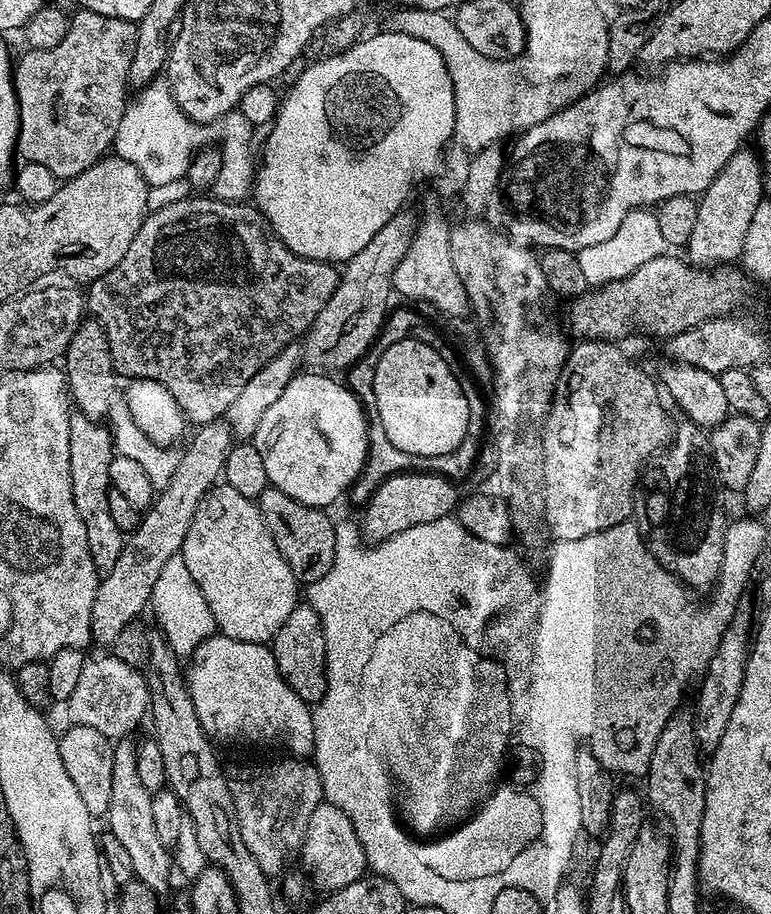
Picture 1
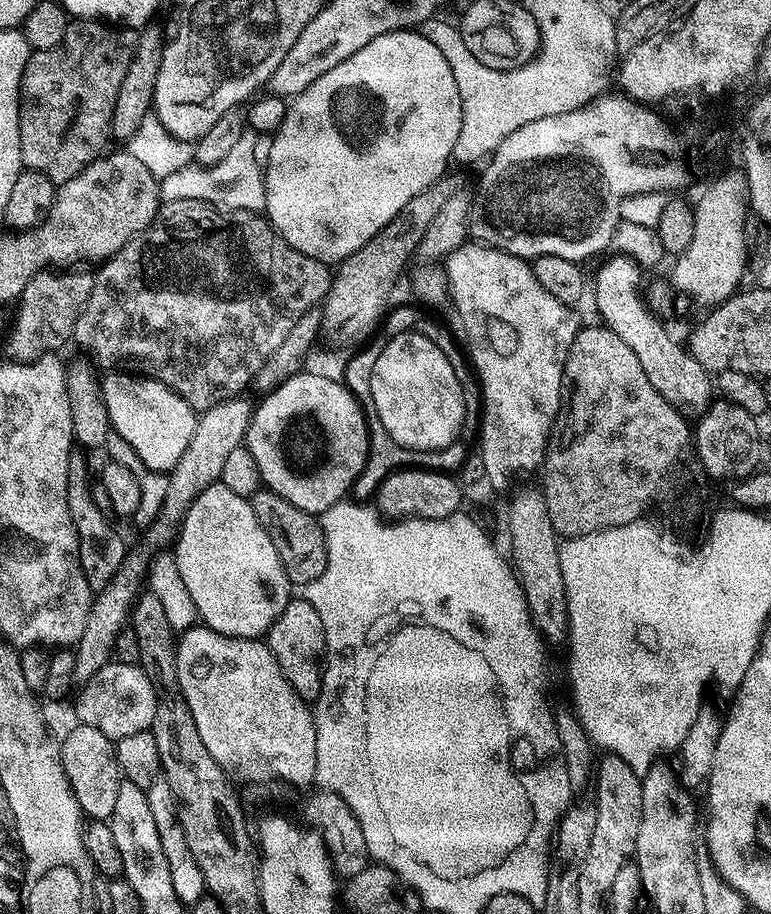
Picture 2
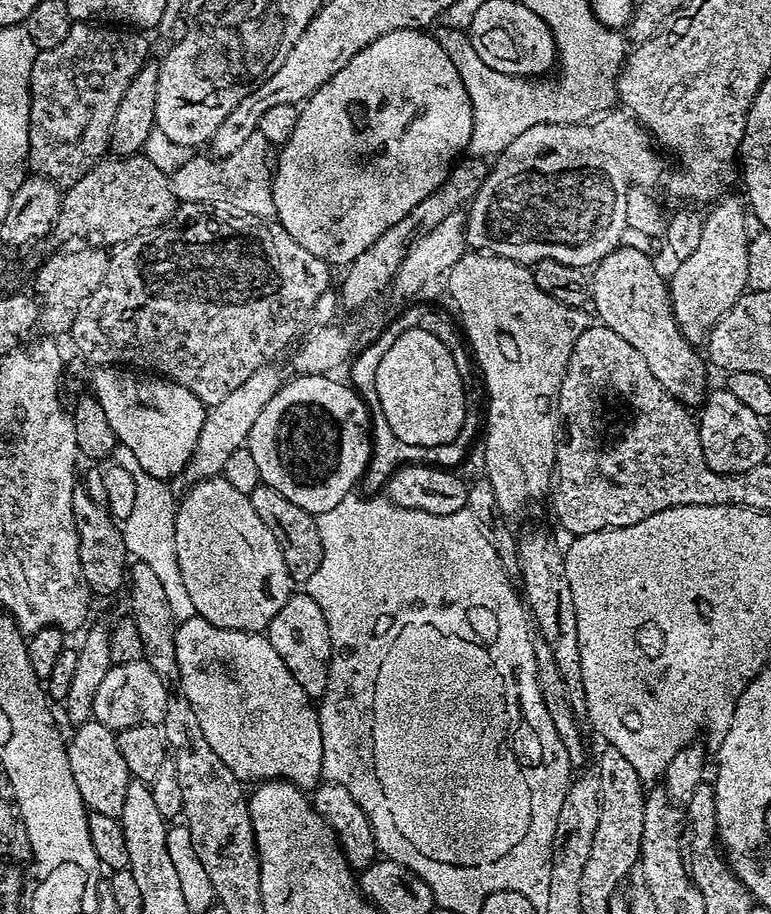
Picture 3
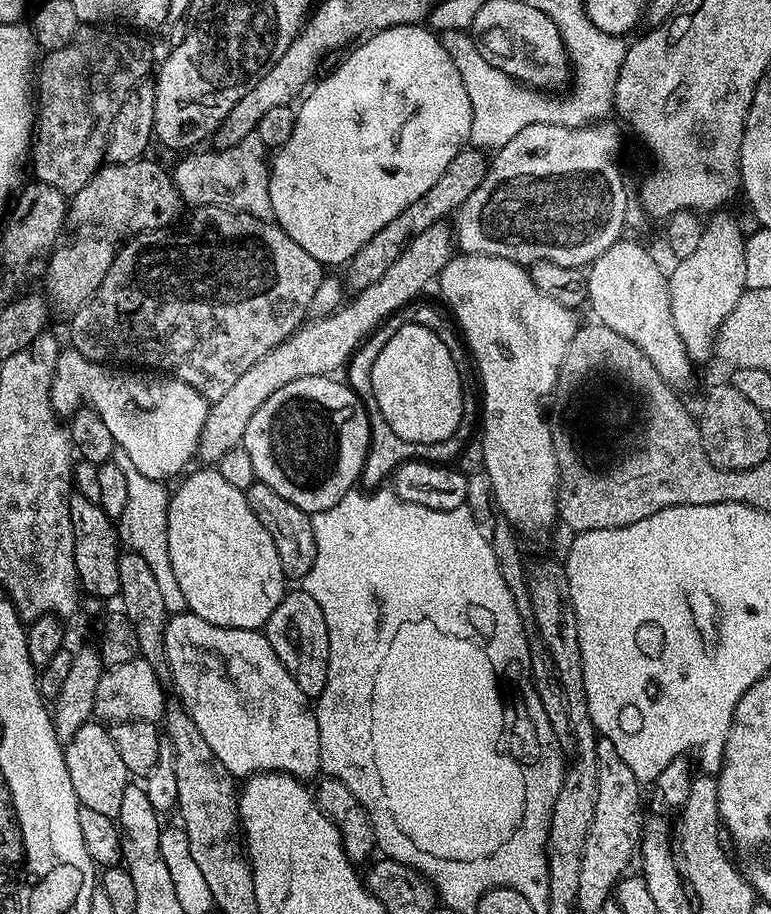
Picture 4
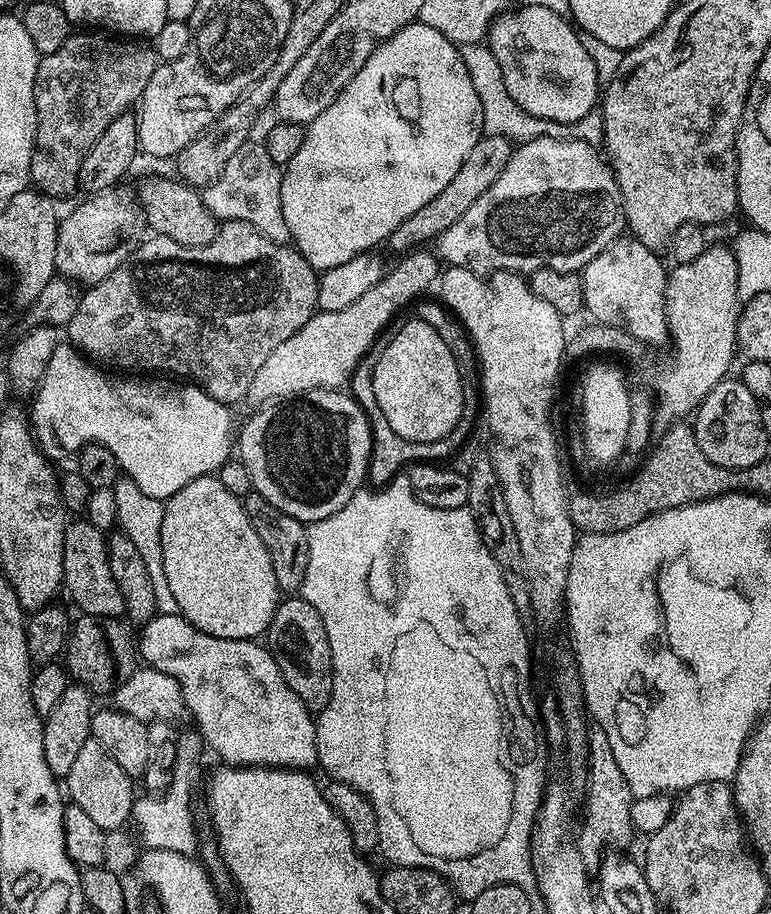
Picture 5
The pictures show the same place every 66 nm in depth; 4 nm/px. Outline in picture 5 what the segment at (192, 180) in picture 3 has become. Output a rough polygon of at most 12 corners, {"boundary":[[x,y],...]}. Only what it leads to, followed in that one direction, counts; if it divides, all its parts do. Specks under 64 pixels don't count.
{"boundary":[[249,142],[203,189],[217,221],[288,244],[281,165]]}

